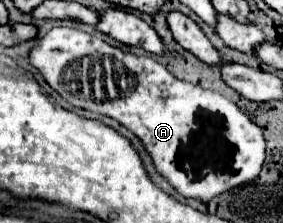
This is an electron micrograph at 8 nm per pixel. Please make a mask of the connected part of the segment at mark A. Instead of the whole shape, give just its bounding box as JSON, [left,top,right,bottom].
[30,27,264,201]

